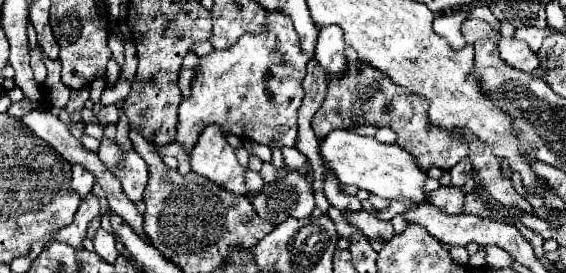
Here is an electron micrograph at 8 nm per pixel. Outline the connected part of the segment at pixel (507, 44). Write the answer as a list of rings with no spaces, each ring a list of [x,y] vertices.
[[[503,38],[499,42],[499,52],[501,52],[501,58],[505,64],[509,64],[511,68],[517,68],[521,72],[533,72],[539,66],[537,56],[521,40]]]

